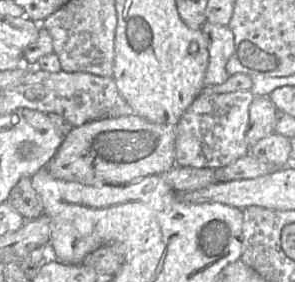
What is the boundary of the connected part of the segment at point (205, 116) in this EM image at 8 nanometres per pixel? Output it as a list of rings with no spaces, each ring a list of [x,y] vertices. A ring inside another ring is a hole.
[[[251,90],[224,94],[201,93],[176,125],[176,165],[218,169],[249,154],[249,108],[254,99]]]

